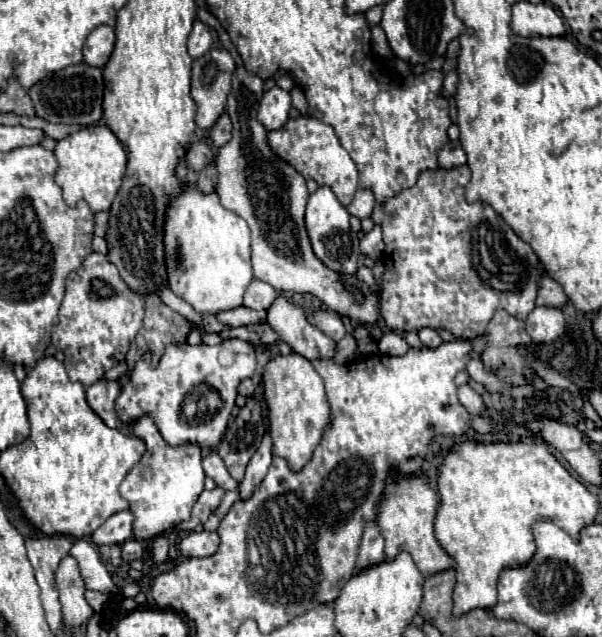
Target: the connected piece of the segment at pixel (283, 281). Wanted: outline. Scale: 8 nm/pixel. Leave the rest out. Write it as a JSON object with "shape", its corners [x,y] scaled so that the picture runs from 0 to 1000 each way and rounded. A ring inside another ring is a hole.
{"shape":[[[395,105],[385,118],[385,146],[379,149],[375,162],[375,177],[385,187],[385,218],[362,234],[359,246],[359,262],[362,262],[362,290],[359,303],[365,306],[369,322],[379,331],[389,331],[399,338],[419,369],[419,419],[422,419],[422,435],[432,441],[449,444],[462,457],[478,457],[478,460],[515,460],[528,466],[545,485],[558,488],[565,498],[581,498],[588,507],[598,510],[618,510],[631,501],[631,469],[628,463],[601,444],[591,432],[565,432],[535,416],[528,403],[522,400],[515,388],[515,375],[508,369],[505,356],[505,328],[512,316],[512,297],[508,297],[508,281],[472,250],[465,250],[445,228],[445,206],[429,193],[425,174],[429,174],[429,159],[435,152],[435,124],[429,118],[412,115],[405,105]]]}

